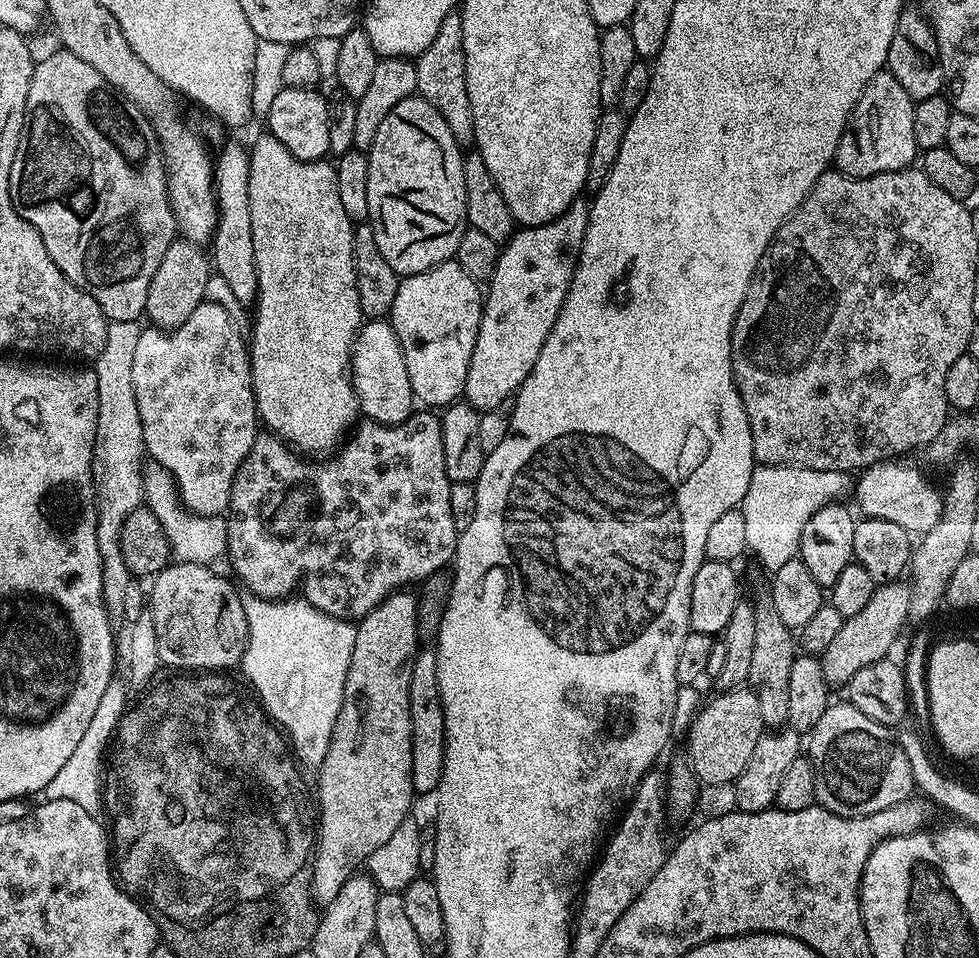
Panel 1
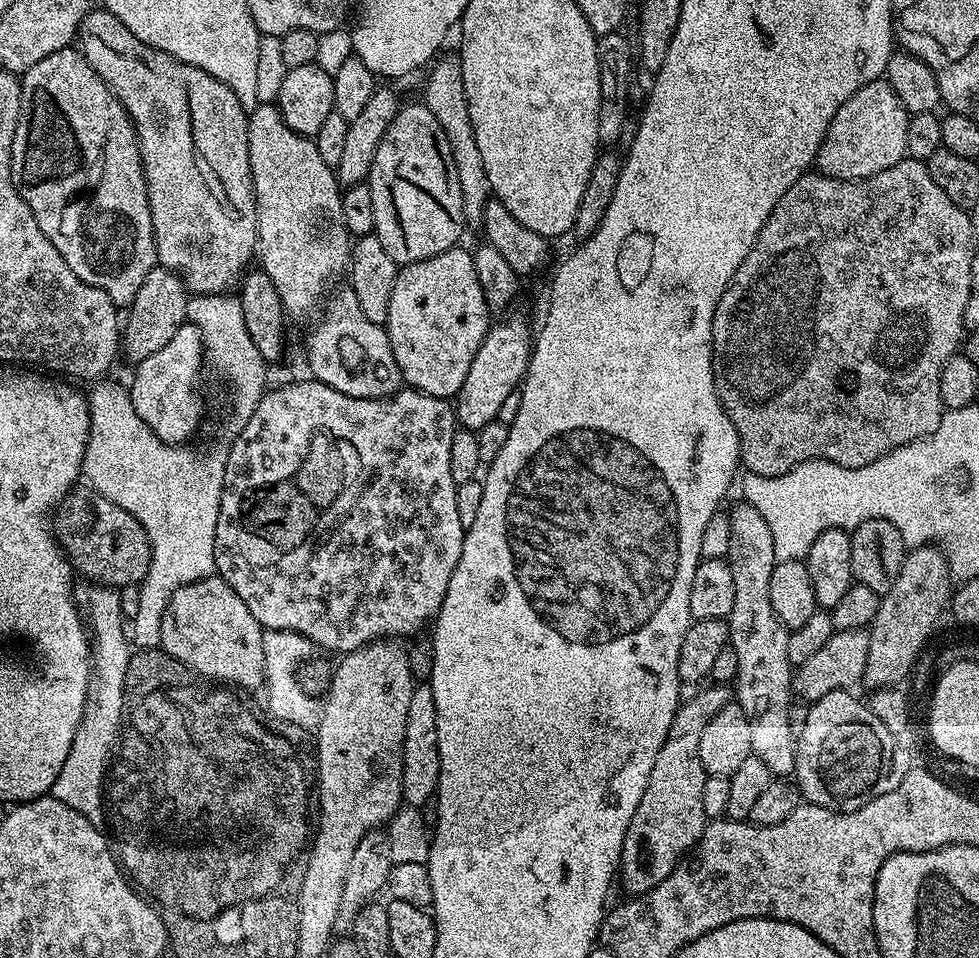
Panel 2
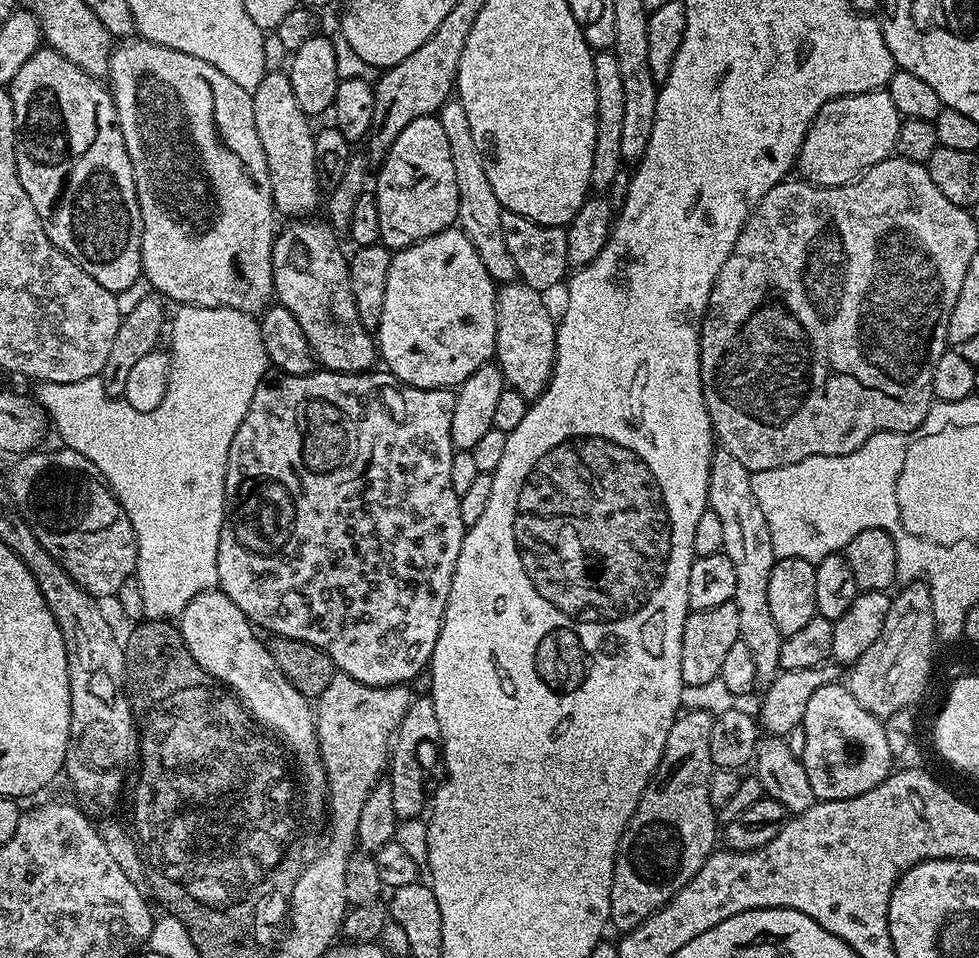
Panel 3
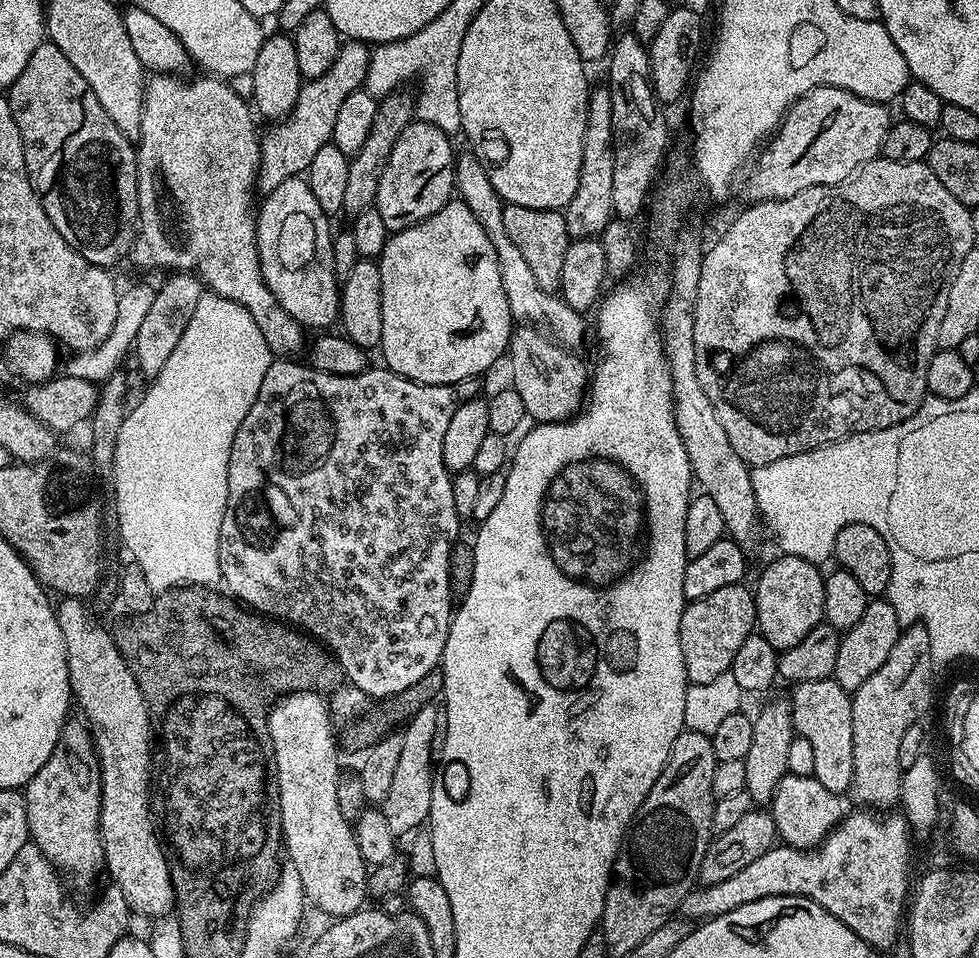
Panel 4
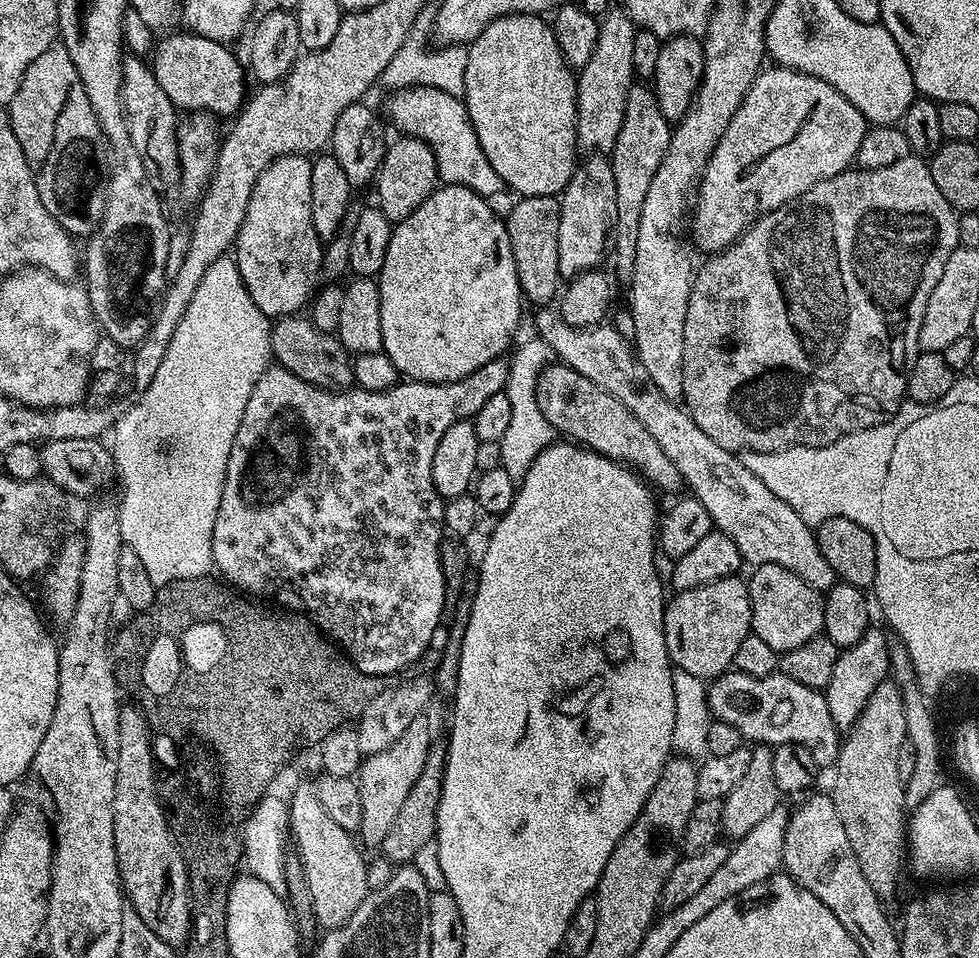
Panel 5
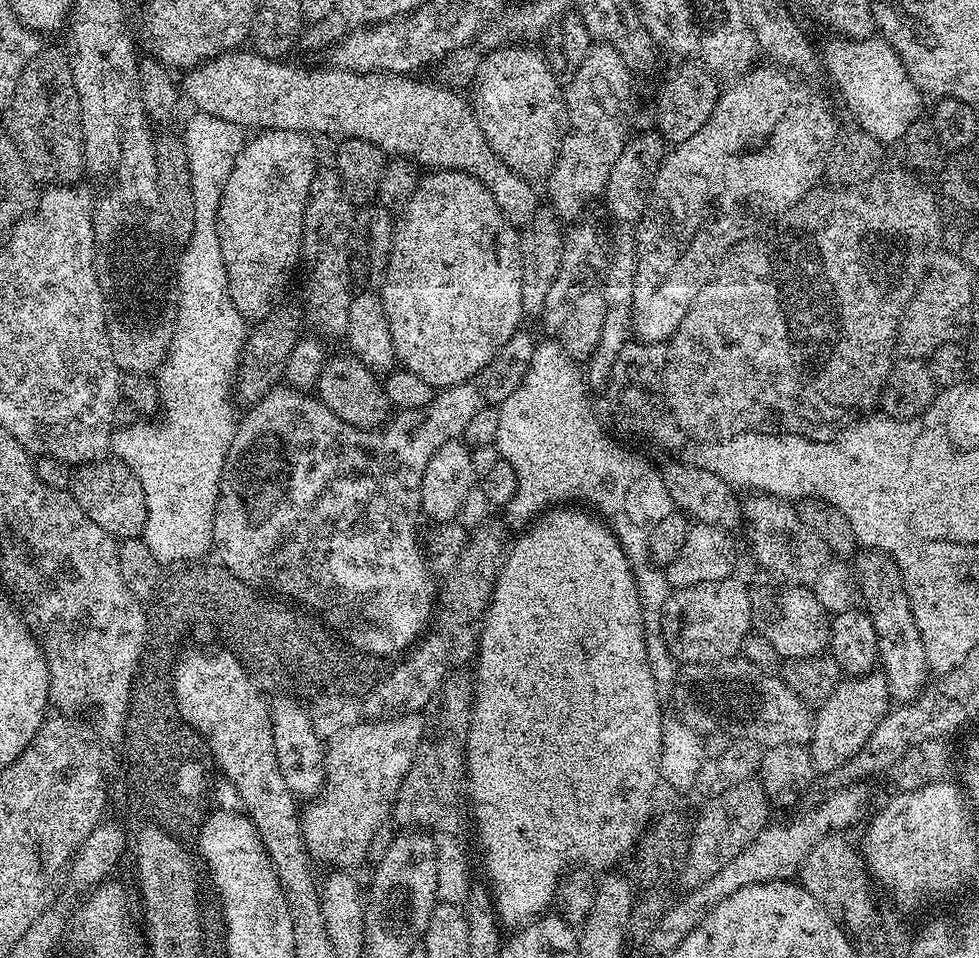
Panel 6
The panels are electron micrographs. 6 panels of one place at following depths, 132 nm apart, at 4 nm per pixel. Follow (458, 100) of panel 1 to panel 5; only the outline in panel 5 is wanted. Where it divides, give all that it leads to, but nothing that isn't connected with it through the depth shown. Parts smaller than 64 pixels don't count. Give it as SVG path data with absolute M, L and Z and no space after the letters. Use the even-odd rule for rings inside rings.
M559 311L537 312L540 312L536 316L539 339L552 347L555 359L578 370L582 378L590 378L594 386L614 394L614 398L618 398L618 402L622 402L622 406L626 406L630 414L650 430L654 442L658 442L660 449L678 466L687 491L706 506L715 531L726 534L730 542L738 546L741 561L748 563L749 560L752 566L782 566L798 574L802 582L821 594L827 593L837 583L835 570L826 558L822 558L813 525L802 522L802 518L798 518L798 514L794 514L794 510L786 506L786 502L778 498L762 478L758 478L758 474L744 465L737 453L718 446L714 438L709 438L677 401L666 398L666 394L652 387L650 374L646 374L646 366L642 366L628 338L608 322L595 328L575 328L560 317Z

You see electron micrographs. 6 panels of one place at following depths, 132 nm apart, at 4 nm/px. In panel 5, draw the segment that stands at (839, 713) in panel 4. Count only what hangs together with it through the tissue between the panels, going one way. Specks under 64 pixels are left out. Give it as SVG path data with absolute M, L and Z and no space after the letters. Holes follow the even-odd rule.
M729 670L708 684L708 708L712 711L713 720L721 720L734 726L734 730L738 730L745 741L753 740L748 741L753 745L797 744L806 746L806 750L814 754L814 762L822 770L831 769L836 763L842 743L842 732L836 727L834 718L830 718L830 706L821 689L802 686L802 682L794 682L794 678L786 678L779 674L754 678L750 674Z

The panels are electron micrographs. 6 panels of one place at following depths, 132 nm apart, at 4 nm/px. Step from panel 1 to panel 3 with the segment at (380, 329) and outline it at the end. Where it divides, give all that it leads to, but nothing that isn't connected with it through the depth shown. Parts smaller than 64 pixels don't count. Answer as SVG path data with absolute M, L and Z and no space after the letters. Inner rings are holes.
M292 218L284 229L275 233L272 241L272 287L275 299L294 318L298 318L298 326L302 326L302 334L306 334L306 342L312 347L313 357L320 360L330 372L367 372L378 360L378 344L373 333L364 327L358 318L357 307L354 306L354 294L350 290L350 274L348 273L349 257L340 249L337 233L327 223L319 224L312 218Z

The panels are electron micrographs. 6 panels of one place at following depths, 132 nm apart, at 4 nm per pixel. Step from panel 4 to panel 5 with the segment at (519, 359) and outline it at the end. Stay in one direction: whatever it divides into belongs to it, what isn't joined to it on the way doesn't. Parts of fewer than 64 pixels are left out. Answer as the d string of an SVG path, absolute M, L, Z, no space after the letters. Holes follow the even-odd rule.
M553 362L542 370L536 379L536 401L552 428L564 435L561 437L591 448L599 456L619 461L664 492L676 492L682 488L678 466L660 449L658 442L654 442L650 430L646 430L646 426L642 426L642 422L638 422L638 418L634 418L614 394L594 386L590 378L582 378L582 374L570 365Z

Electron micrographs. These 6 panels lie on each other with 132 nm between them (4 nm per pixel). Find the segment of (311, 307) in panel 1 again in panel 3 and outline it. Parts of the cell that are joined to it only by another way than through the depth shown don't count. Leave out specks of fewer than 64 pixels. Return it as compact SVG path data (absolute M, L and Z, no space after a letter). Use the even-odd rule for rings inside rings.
M265 71L262 82L258 82L252 93L252 105L258 142L262 142L262 154L266 154L275 211L292 212L288 214L311 213L308 211L322 200L322 189L314 162L314 128L308 125L311 124L310 117L298 106L298 98L294 98L294 86L290 86L287 71Z

